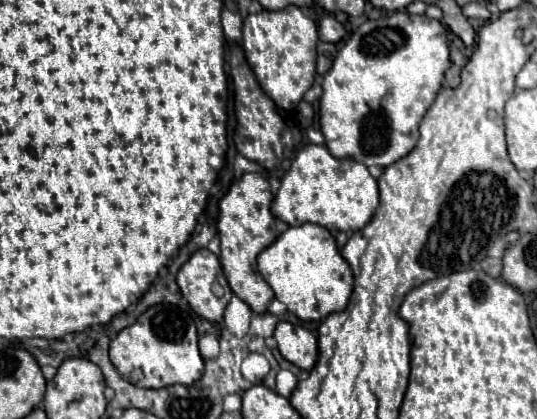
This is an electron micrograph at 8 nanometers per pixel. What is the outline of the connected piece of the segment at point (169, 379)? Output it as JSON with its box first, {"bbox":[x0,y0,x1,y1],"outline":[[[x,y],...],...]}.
{"bbox":[109,305,203,389],"outline":[[[153,305],[139,319],[121,329],[109,345],[109,357],[117,371],[133,385],[161,389],[167,385],[191,385],[203,373],[203,359],[197,349],[197,329],[189,311],[177,305]]]}

